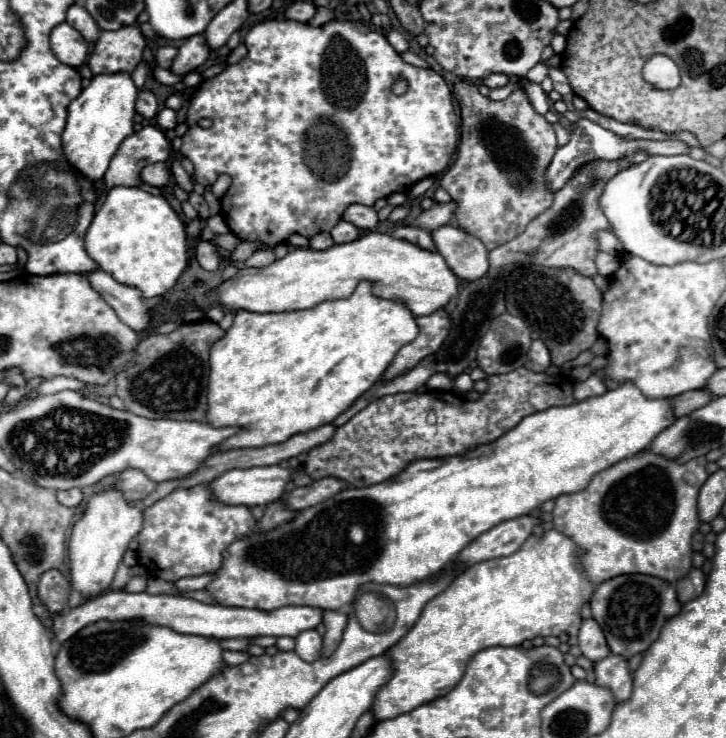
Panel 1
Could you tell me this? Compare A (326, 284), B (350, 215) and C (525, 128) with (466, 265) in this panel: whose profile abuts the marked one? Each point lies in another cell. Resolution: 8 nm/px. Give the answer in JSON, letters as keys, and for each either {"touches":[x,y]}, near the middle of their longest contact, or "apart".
{"A":{"touches":[448,265]},"B":"apart","C":{"touches":[474,236]}}

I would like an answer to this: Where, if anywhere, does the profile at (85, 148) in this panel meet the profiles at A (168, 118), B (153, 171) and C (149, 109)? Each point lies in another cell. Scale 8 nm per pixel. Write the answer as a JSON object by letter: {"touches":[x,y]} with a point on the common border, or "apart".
{"A":"apart","B":"apart","C":{"touches":[135,101]}}

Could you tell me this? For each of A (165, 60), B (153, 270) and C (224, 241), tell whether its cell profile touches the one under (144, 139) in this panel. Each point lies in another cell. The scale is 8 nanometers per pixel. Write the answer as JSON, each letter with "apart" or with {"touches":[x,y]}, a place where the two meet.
{"A":"apart","B":{"touches":[124,185]},"C":"apart"}

